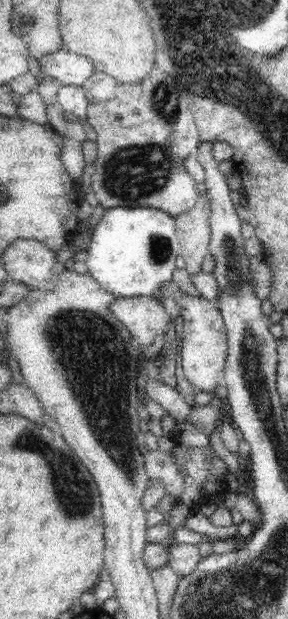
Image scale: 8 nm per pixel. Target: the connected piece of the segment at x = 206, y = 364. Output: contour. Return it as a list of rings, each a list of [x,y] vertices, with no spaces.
[[[171,281],[162,291],[165,301],[169,304],[178,304],[180,315],[185,320],[182,333],[181,363],[187,381],[194,386],[196,392],[213,393],[222,379],[223,367],[227,357],[227,331],[221,312],[217,304],[206,301],[201,296],[191,297],[183,293],[178,285]]]

